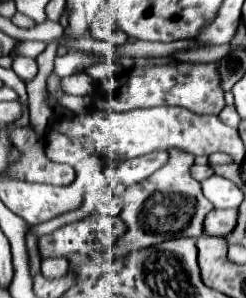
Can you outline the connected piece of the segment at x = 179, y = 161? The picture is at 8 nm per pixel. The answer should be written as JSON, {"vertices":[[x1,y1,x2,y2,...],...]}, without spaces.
{"vertices":[[169,151,169,161,165,167,155,171,151,179,143,179,143,183,137,183,135,187,127,187,123,193,123,213,121,219,127,223,127,233,123,235,123,243,117,243,115,255,125,255,133,249,143,249,149,245,157,245,167,239,177,239,177,237,199,237,203,235,203,219,205,215,213,209,213,205,203,197,199,181,195,181,189,175,189,167,193,165,193,155,183,155,183,151]]}

